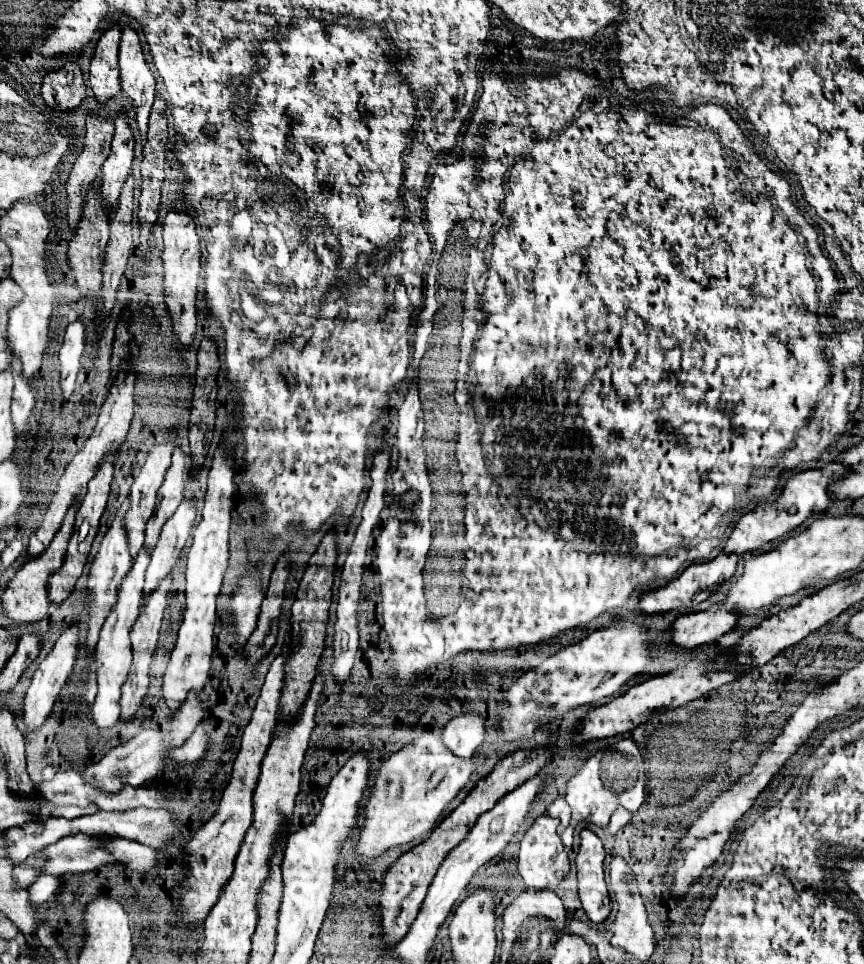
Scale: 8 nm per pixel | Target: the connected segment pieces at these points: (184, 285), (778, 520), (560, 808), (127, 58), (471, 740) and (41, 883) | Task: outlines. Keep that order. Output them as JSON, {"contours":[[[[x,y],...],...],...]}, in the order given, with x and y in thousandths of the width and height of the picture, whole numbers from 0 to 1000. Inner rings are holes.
{"contours":[[[[194,220],[188,237],[190,237],[190,261],[188,261],[190,313],[192,313],[194,328],[199,332],[201,349],[206,351],[206,355],[213,361],[220,361],[225,355],[225,349],[227,349],[227,307],[229,307],[229,293],[231,293],[231,278],[234,278],[231,276],[231,249],[227,243],[225,226],[213,220]],[[197,284],[201,284],[201,286],[197,286]]],[[[958,481],[954,488],[933,488],[933,490],[926,490],[926,492],[919,492],[903,517],[894,523],[877,523],[870,531],[861,533],[856,539],[854,539],[854,546],[850,548],[847,556],[843,558],[840,566],[838,566],[838,575],[863,575],[863,573],[873,573],[877,571],[882,564],[889,564],[912,552],[917,552],[919,548],[924,548],[928,541],[933,541],[938,535],[942,533],[949,533],[954,531],[963,519],[958,515],[958,502],[968,496],[968,494],[977,494],[977,485],[972,481]]],[[[646,827],[634,838],[634,844],[648,852],[645,858],[646,866],[649,866],[659,857],[661,839],[653,827]]],[[[146,29],[139,39],[139,89],[153,104],[162,139],[169,141],[174,112],[181,100],[181,83],[164,54],[160,35],[150,29]]],[[[535,741],[521,747],[512,757],[514,774],[530,786],[546,786],[560,766],[563,753],[553,741]]],[[[44,909],[44,913],[32,921],[35,925],[35,938],[49,940],[63,932],[63,927],[69,923],[69,913],[65,909]]]]}

